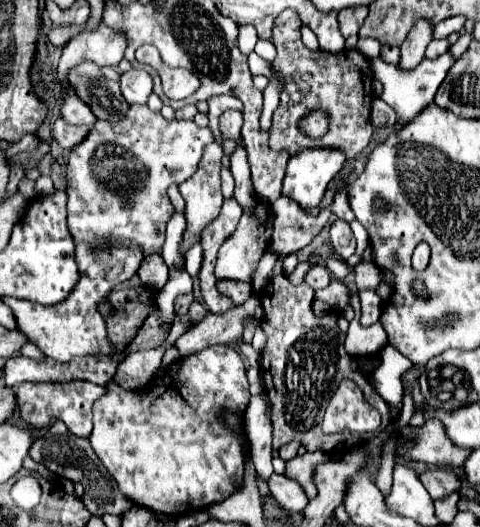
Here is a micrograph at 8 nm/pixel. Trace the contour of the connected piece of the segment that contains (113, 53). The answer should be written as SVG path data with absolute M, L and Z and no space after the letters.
M103 23L103 27L95 31L83 31L77 35L61 53L59 59L59 79L67 85L69 71L77 67L83 61L93 61L95 65L119 65L123 59L127 41L123 35L109 31L109 27Z

